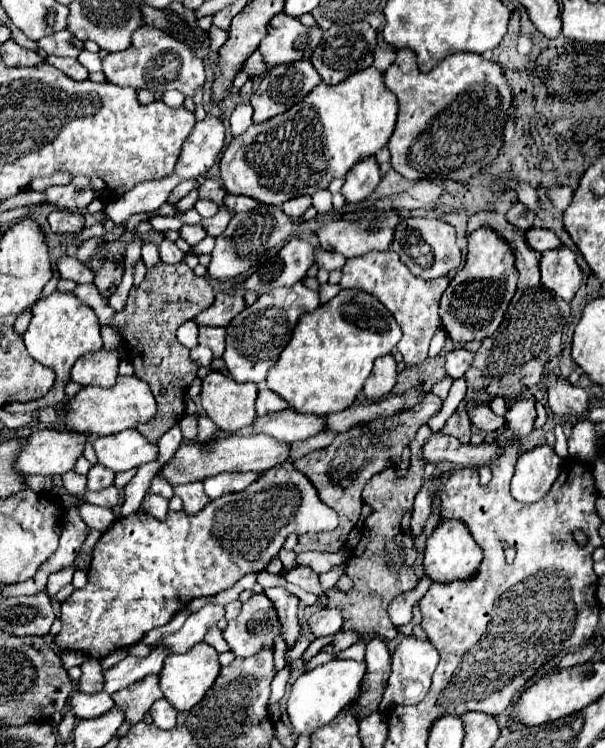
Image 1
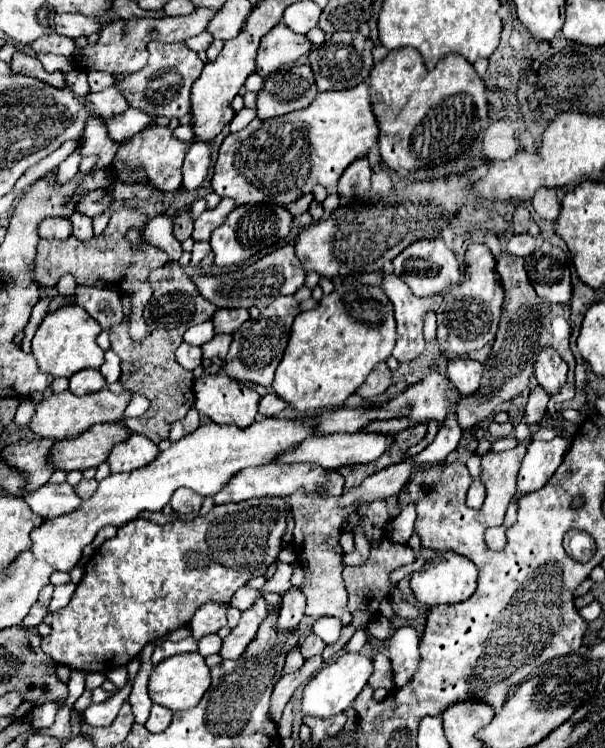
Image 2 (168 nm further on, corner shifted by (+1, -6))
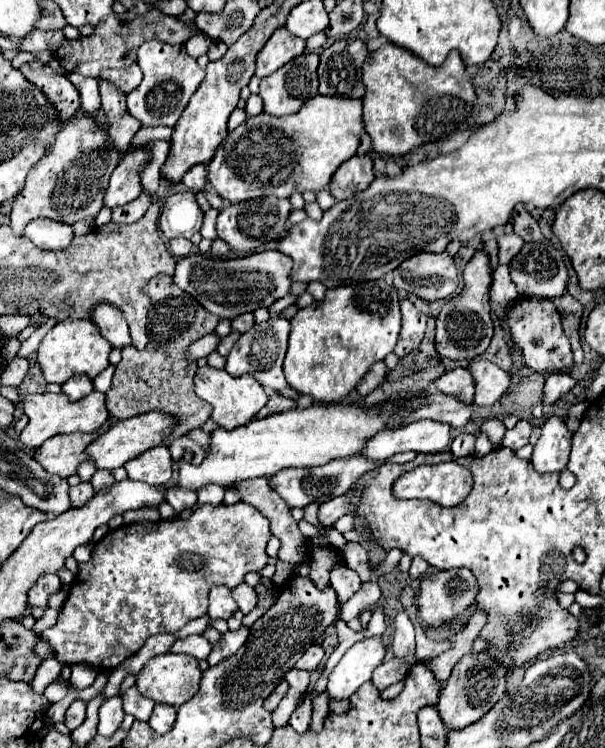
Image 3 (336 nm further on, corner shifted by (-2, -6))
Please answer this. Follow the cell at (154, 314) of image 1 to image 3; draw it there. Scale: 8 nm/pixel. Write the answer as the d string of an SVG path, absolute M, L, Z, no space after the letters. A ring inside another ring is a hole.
M158 274L156 278L152 278L146 286L146 292L152 298L152 306L150 306L150 312L148 312L148 338L150 338L150 342L144 350L136 350L134 346L126 346L122 350L122 360L116 366L112 388L110 388L110 392L106 392L106 398L108 398L106 406L108 406L108 412L112 414L112 418L118 418L118 420L132 418L132 416L138 416L138 414L146 414L146 412L152 412L152 410L170 414L176 420L170 438L164 440L164 446L170 446L176 438L184 436L192 428L202 426L210 418L210 412L212 412L210 404L204 402L202 398L198 398L196 392L194 392L194 380L192 378L194 378L194 372L196 372L198 366L194 362L188 362L184 358L184 352L194 340L212 332L220 320L214 314L210 314L208 310L204 310L204 306L200 306L188 292L180 290L172 282L172 276L168 276L168 274Z

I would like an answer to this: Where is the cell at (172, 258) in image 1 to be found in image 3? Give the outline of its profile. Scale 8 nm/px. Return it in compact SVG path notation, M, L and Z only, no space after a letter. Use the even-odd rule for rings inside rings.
M182 238L170 240L170 252L172 252L176 258L188 256L188 254L190 254L190 248L192 248L192 242L190 242L190 240L182 240Z

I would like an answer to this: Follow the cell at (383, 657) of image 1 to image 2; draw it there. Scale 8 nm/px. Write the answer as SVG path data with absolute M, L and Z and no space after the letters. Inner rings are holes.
M377 654L373 658L375 662L375 670L373 670L373 676L369 678L369 686L373 690L377 688L387 688L391 690L393 688L393 670L391 670L391 662L385 654Z

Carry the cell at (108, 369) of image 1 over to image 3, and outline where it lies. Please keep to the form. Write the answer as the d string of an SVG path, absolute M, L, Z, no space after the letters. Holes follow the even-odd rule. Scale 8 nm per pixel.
M76 374L72 376L66 384L62 384L62 392L70 398L70 400L80 400L84 396L88 396L94 390L92 378L84 376L84 374Z

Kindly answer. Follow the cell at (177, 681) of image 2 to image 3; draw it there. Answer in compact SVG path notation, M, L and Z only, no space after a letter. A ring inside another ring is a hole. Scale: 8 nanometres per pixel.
M162 654L154 656L144 664L144 668L138 674L136 686L146 698L152 698L158 704L168 704L178 708L184 702L188 702L188 698L196 696L196 690L200 690L200 678L202 670L196 658L188 658L188 654Z

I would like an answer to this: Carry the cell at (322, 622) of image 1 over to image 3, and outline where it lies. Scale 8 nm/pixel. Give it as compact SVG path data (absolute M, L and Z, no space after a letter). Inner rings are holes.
M314 644L312 648L306 650L306 654L296 662L294 668L300 668L300 670L308 670L308 672L312 672L314 668L318 668L318 664L322 662L322 658L324 658L324 648L318 646L318 644Z

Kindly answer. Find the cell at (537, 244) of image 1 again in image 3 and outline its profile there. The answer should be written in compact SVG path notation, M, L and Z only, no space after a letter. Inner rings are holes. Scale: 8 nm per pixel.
M516 232L500 234L498 236L498 246L500 246L500 252L498 252L500 264L510 264L512 258L516 258L516 254L520 252L520 246L524 246L524 240Z

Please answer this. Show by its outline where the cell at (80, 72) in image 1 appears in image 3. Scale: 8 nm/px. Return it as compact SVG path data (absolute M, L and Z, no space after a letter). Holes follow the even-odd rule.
M68 74L68 80L80 92L80 102L82 102L80 112L88 114L88 116L94 116L100 110L98 80L96 78L86 78L86 76L80 76L80 74Z

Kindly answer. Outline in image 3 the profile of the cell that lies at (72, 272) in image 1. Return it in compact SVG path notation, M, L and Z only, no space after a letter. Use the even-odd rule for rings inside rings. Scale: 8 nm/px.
M100 302L100 304L92 306L90 318L96 322L102 336L112 346L124 348L124 346L128 346L132 342L130 334L128 334L128 322L126 322L120 308L116 308L116 306L108 304L108 302Z

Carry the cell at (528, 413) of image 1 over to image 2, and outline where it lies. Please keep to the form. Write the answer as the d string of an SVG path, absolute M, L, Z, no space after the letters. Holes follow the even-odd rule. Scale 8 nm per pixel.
M535 386L529 394L529 402L527 402L527 408L525 408L525 420L529 424L535 424L543 418L545 410L547 410L547 402L549 402L549 392L541 386Z

